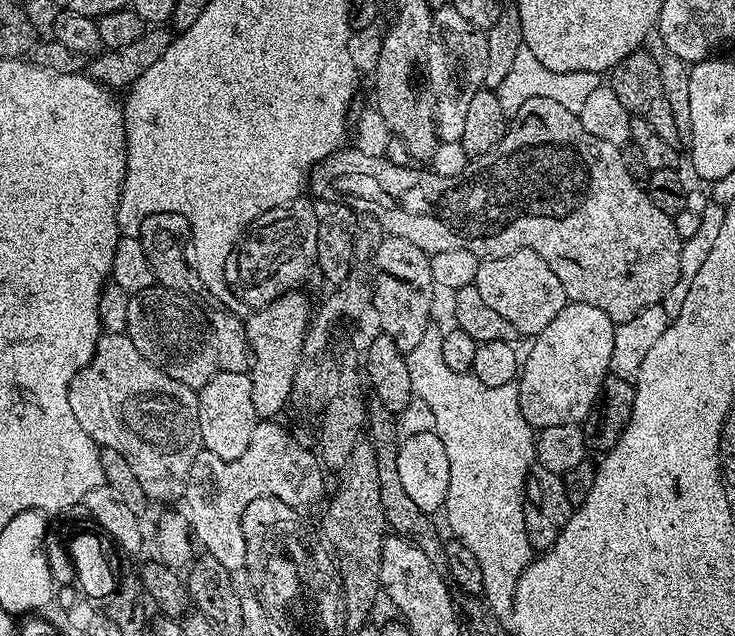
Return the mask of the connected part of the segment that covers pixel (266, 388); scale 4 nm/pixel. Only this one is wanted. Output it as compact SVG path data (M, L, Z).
M293 290L263 308L255 309L244 321L250 349L250 375L254 382L251 393L255 398L262 400L265 396L270 404L289 403L293 399L295 371L301 367L304 336L313 312L313 305L308 305L304 290Z

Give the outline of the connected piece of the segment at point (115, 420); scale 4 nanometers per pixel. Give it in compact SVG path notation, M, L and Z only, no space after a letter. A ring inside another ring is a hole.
M118 334L118 362L104 362L100 370L92 370L92 374L81 374L77 371L75 378L68 387L68 401L70 410L74 410L74 418L90 434L100 448L118 450L126 462L130 462L130 470L134 470L134 478L148 495L149 501L168 504L171 500L179 501L186 490L186 482L190 474L190 466L194 458L202 450L198 406L199 398L197 389L186 386L161 368L156 368L138 350L130 347L127 337ZM129 368L128 384L124 384L124 371Z

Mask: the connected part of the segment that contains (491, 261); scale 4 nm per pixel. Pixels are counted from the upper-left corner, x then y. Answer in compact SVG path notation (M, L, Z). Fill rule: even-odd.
M520 248L514 254L481 259L475 286L482 299L497 314L502 314L502 318L506 318L521 337L534 338L546 330L546 326L554 322L558 310L569 303L566 290L562 290L562 282L558 282L558 274L554 274L543 258L529 248Z

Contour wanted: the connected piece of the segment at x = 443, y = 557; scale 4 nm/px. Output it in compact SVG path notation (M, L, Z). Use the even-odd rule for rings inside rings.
M372 398L366 404L368 418L366 421L366 436L370 441L370 447L378 464L378 483L380 485L380 502L385 513L386 523L389 529L397 536L408 538L411 544L416 544L426 558L437 570L443 569L448 562L448 555L444 553L445 541L440 536L427 513L420 511L409 497L406 490L402 489L402 478L398 475L398 450L400 449L401 437L396 436L397 417L382 402Z

